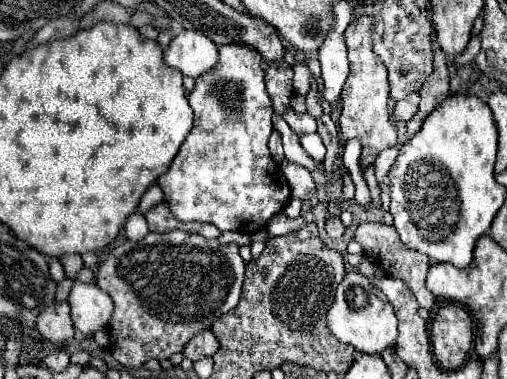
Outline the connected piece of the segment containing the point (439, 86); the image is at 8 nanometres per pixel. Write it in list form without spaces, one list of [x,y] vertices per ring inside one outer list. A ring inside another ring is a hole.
[[[435,44],[435,62],[433,62],[433,74],[431,78],[427,78],[427,82],[423,82],[423,90],[421,94],[421,102],[419,102],[419,110],[417,114],[407,122],[407,132],[405,132],[405,142],[409,142],[419,130],[423,120],[427,118],[427,114],[431,114],[431,110],[435,110],[449,94],[449,70],[443,58],[443,52],[439,50],[439,46]]]

